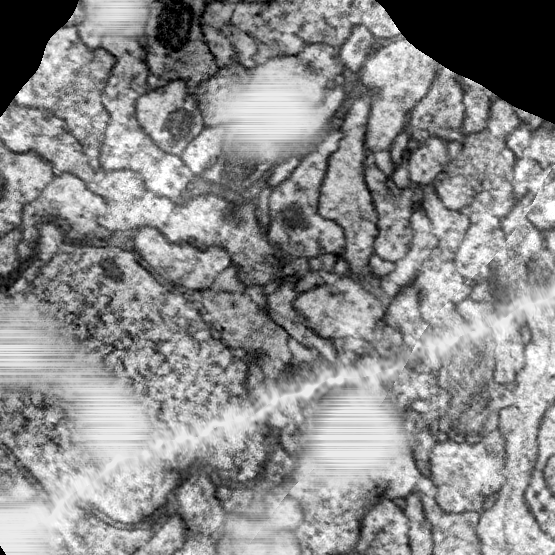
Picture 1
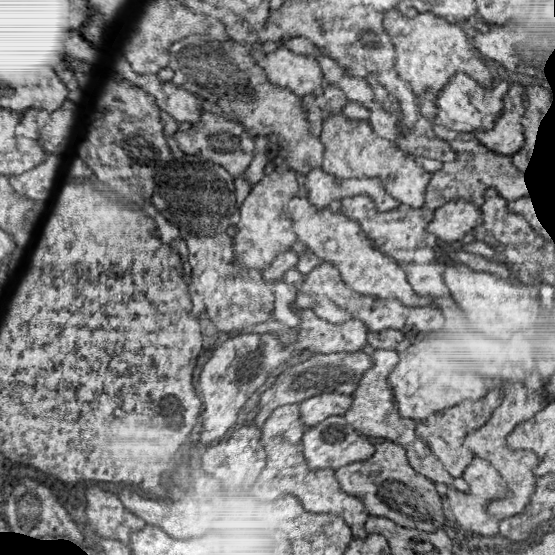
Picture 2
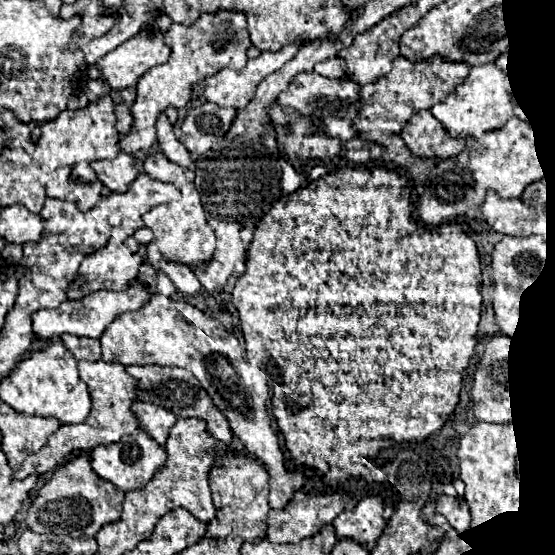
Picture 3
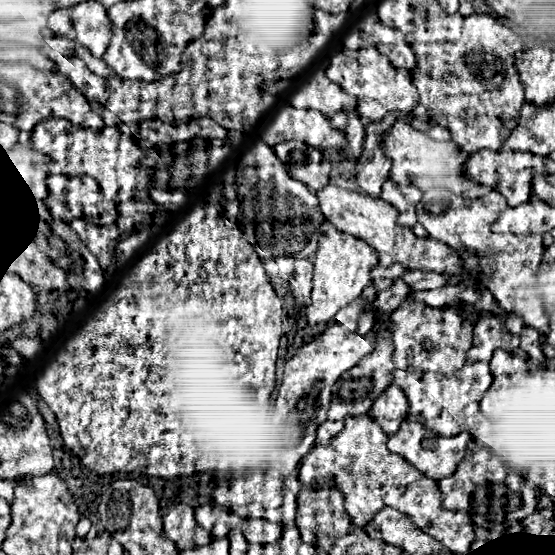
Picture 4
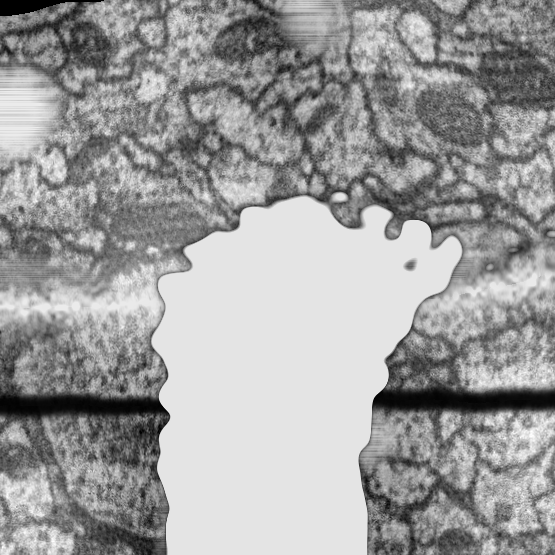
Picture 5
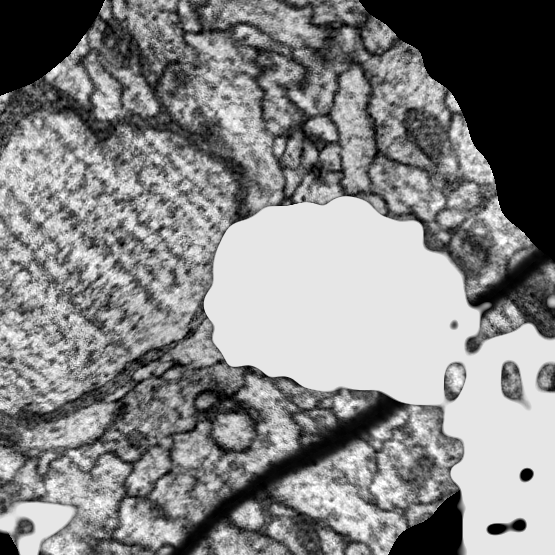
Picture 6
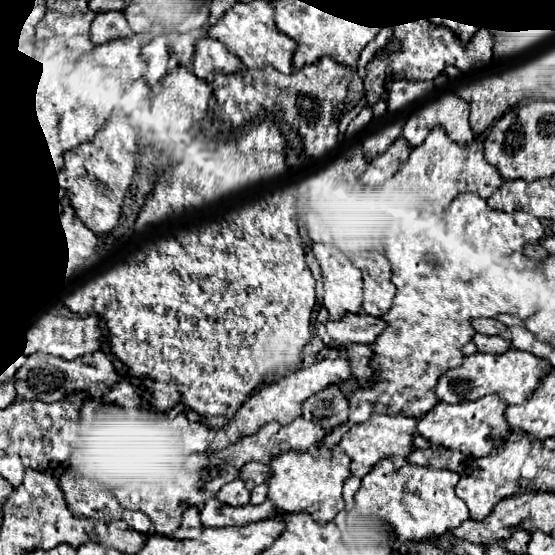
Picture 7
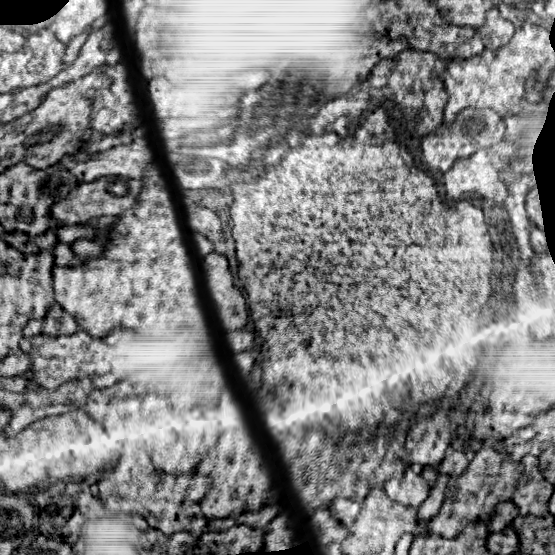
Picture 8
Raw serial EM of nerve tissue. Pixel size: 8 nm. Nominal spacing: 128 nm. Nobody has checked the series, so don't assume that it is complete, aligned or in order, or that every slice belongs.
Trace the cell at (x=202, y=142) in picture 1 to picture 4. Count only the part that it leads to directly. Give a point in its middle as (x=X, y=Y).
(x=391, y=409)

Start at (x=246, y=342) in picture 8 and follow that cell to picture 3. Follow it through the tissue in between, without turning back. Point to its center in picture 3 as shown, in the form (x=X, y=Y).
(x=187, y=282)

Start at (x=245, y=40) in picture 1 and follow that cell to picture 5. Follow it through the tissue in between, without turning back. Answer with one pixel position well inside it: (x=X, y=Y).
(x=544, y=418)

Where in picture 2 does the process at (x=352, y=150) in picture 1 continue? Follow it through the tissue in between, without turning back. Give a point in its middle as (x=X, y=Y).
(x=329, y=236)

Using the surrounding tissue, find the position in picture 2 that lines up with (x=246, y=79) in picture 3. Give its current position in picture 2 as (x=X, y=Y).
(x=179, y=99)

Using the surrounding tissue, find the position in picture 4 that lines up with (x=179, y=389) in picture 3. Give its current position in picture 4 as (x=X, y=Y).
(x=371, y=384)

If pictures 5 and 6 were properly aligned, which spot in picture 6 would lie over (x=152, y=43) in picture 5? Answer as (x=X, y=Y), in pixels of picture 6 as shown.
(x=369, y=37)

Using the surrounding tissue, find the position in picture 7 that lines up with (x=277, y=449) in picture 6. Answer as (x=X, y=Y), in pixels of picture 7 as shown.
(x=474, y=277)

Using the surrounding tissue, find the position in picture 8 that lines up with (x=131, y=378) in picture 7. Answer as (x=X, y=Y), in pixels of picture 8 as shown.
(x=398, y=159)

